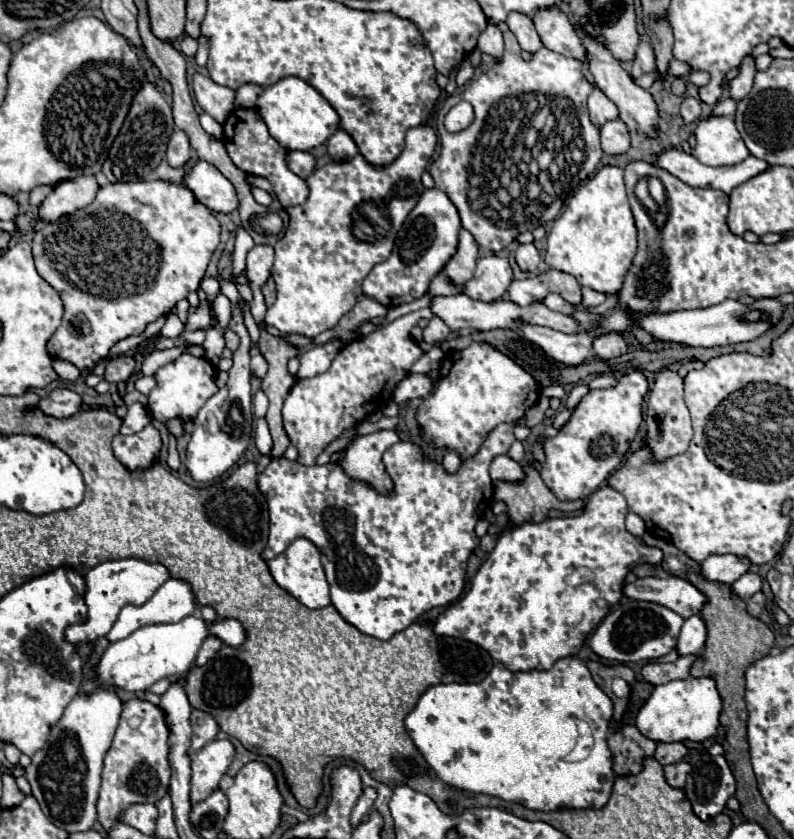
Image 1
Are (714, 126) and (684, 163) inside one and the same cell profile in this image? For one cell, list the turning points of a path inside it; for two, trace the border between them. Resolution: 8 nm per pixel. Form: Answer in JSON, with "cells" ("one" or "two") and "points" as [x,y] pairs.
{"cells":"two","points":[[691,153],[702,164],[713,167],[738,164],[738,162],[746,160],[751,155]]}

